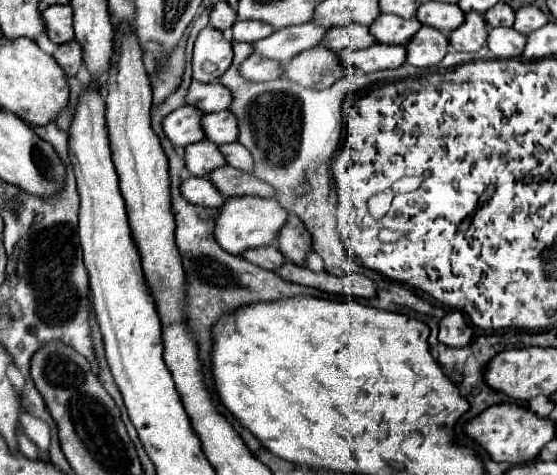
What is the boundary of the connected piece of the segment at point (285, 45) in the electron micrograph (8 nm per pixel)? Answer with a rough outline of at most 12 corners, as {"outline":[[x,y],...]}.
{"outline":[[313,21],[253,43],[255,53],[287,63],[319,45],[327,27]]}

